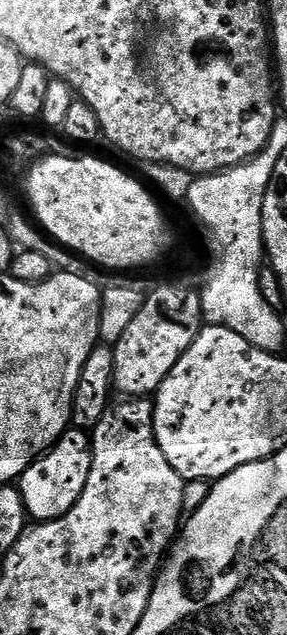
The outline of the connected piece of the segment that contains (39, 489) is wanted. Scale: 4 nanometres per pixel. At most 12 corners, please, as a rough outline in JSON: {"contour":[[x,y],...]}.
{"contour":[[69,429],[17,486],[28,516],[60,519],[91,472],[91,435]]}

